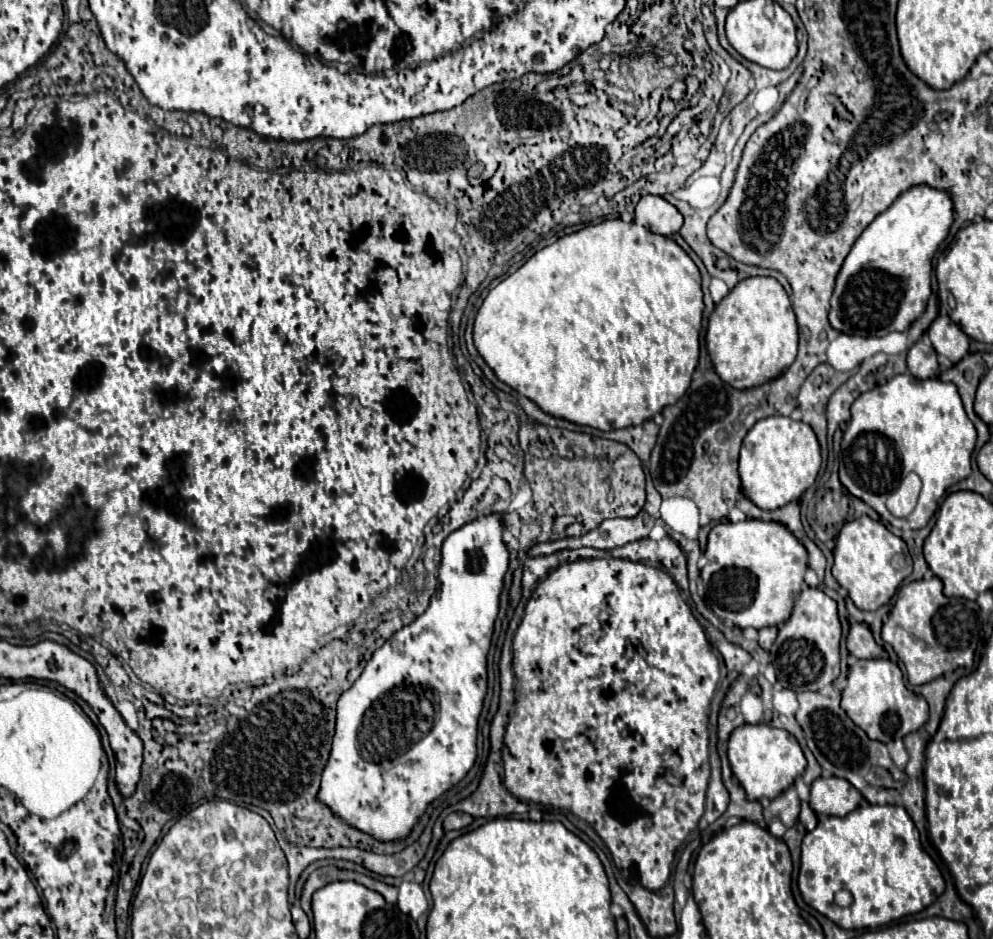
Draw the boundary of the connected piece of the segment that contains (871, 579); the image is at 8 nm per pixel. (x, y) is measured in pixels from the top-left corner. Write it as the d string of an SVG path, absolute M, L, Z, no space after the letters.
M862 516L842 526L840 536L834 548L834 566L832 576L842 588L848 590L848 596L860 610L878 610L888 604L896 594L896 588L912 572L912 558L902 538L894 536L884 524Z

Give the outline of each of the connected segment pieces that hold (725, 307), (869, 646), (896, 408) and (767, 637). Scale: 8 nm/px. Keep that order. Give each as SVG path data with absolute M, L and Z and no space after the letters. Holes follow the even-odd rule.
M756 276L736 284L708 320L706 346L716 374L738 390L762 386L780 376L794 362L798 348L796 316L780 282Z
M852 624L846 636L848 652L856 658L880 658L882 648L872 638L872 632L866 624Z
M900 374L854 400L852 418L842 438L840 482L894 528L918 530L934 516L946 490L970 476L974 446L976 428L968 420L954 384L940 378L918 380L912 374ZM910 472L916 472L922 480L916 510L908 518L894 518L886 510L888 492Z
M762 628L758 634L760 634L760 636L758 636L758 644L760 644L764 650L770 650L774 640L776 640L778 630L776 630L776 628Z

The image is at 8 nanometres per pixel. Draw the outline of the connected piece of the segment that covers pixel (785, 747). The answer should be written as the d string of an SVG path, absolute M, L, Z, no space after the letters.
M744 724L736 728L728 738L728 762L748 800L774 800L780 792L792 786L794 778L806 768L806 758L798 740L790 732L768 724Z

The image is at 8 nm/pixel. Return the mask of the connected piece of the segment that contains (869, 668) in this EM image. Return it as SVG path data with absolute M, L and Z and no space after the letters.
M858 660L848 676L848 686L842 690L842 704L844 712L848 714L848 718L860 726L872 740L880 740L880 742L890 742L890 740L898 740L904 738L906 734L918 730L920 726L924 726L924 722L928 720L928 704L922 696L914 694L912 690L906 688L904 684L904 676L898 668L898 664L890 662L890 660Z

